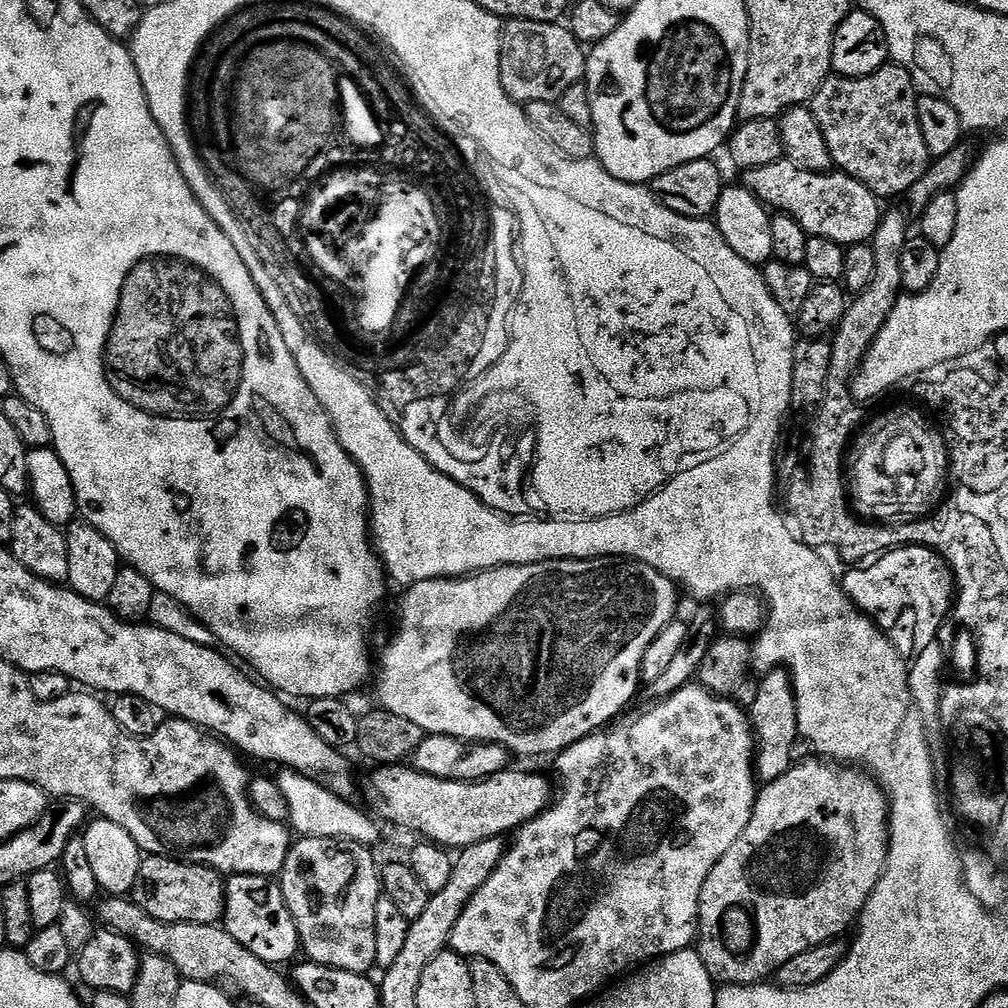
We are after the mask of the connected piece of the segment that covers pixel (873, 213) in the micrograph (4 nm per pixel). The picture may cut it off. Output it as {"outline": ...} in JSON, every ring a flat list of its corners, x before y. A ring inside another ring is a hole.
{"outline":[[782,158,770,166,747,169,743,176,743,187,749,188,765,208,794,218,794,222,798,222,809,236,830,238,830,242,845,246,866,244,880,225,881,201,860,180,839,170,811,172]]}

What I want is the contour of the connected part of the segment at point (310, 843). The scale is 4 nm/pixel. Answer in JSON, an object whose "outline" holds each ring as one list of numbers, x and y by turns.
{"outline":[[309,836,297,839,288,851,278,883,296,923,303,955,308,955,305,957,311,963,365,974,376,968,374,914,378,907,378,898,382,895,382,881,380,868,372,857,372,852,373,849,367,844]]}

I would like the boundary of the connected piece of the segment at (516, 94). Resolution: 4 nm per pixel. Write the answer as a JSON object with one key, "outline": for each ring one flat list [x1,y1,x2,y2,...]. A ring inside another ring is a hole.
{"outline":[[508,20,500,34,502,90,517,104,556,102,570,86,581,83,586,67,586,48,563,23]]}

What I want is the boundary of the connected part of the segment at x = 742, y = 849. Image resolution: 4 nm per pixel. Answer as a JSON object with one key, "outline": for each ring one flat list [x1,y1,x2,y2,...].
{"outline":[[820,758,811,759,805,764,793,763,792,768,786,774,782,774,782,778,774,778,774,782,764,784,757,791,756,805,752,808,746,830,742,830,738,842,734,842,734,846,730,846,730,850,722,854,722,858,714,866,714,870,710,870,702,886,698,951,713,981,721,985,759,984,767,981,775,977,778,966,782,966,782,962,790,962,794,954,802,954,814,946,825,944,828,940,843,937,843,932,848,927,851,929,859,921,868,896,874,890,884,869,888,857,888,798,884,789,863,770,857,770,852,766,837,766]]}

